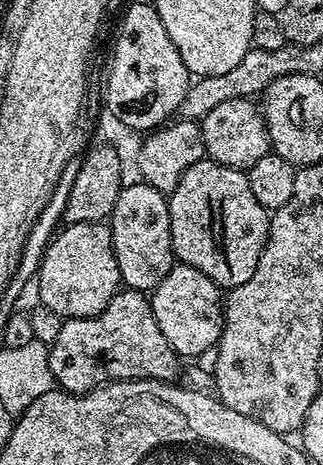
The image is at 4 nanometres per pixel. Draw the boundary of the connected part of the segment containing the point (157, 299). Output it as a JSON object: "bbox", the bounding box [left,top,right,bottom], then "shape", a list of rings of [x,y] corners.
{"bbox":[151,265,223,360],"shape":[[[173,265],[157,289],[152,291],[151,301],[159,332],[167,336],[167,344],[171,344],[171,348],[182,359],[196,360],[199,352],[207,352],[207,348],[221,341],[223,294],[210,278],[199,272],[199,268]]]}

